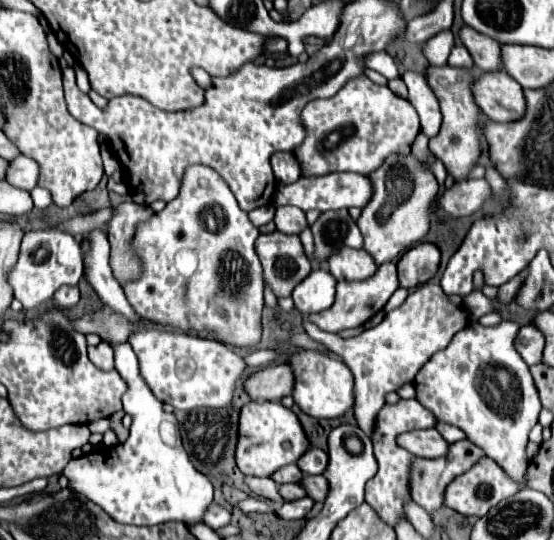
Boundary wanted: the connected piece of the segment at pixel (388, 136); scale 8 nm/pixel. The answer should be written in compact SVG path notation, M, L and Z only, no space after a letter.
M367 76L353 78L333 98L313 100L303 108L301 120L307 128L307 138L295 150L295 158L303 176L321 176L337 170L353 170L367 176L381 166L387 154L409 154L419 134L415 108L395 96L387 86L377 86Z

